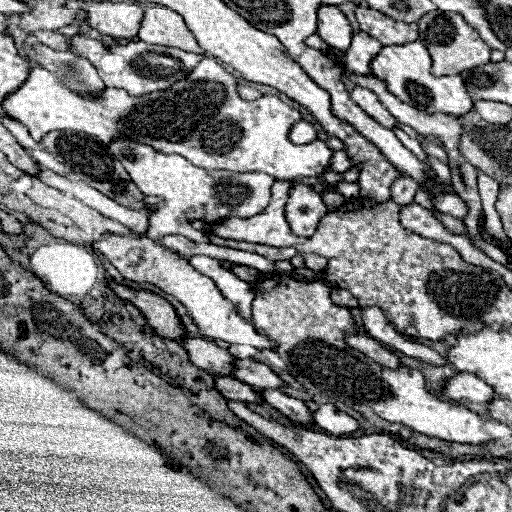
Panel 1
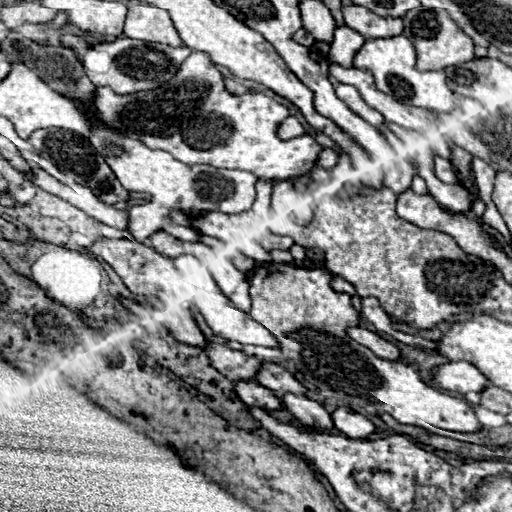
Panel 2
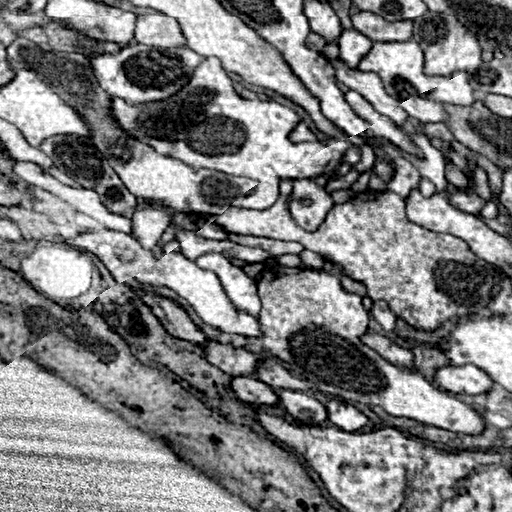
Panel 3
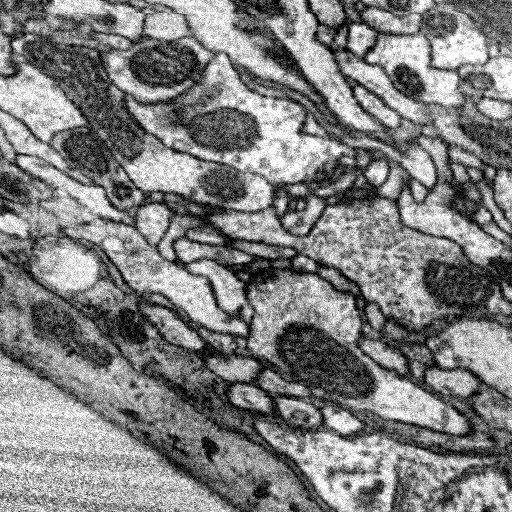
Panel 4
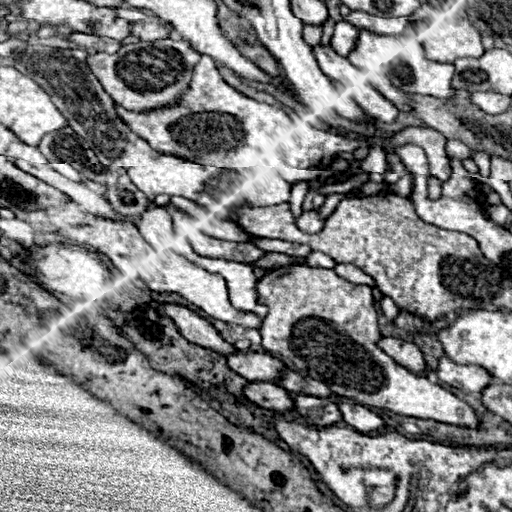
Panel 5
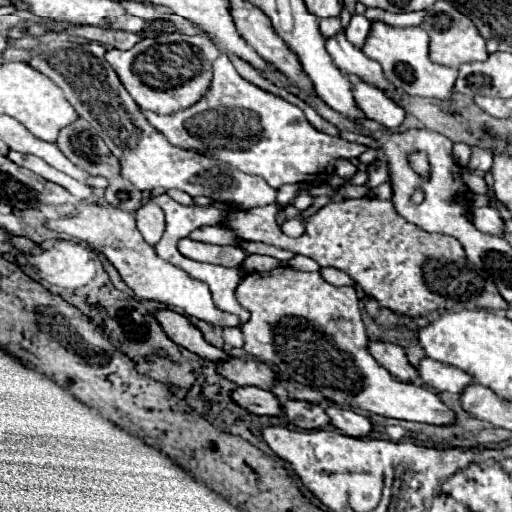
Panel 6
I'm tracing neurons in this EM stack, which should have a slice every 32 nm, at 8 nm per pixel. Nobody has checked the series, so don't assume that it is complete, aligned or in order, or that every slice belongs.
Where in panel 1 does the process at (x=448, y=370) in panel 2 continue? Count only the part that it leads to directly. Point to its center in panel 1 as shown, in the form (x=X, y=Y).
(x=464, y=388)

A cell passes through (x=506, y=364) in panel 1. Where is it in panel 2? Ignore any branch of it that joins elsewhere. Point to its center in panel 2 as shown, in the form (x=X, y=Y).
(x=510, y=359)

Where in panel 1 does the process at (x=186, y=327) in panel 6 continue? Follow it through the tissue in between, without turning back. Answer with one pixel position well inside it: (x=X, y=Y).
(x=163, y=317)

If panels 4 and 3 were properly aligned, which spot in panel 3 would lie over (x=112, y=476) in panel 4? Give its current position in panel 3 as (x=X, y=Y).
(x=119, y=472)

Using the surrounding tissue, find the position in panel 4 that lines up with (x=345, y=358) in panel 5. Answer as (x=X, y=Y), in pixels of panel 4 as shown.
(x=329, y=362)

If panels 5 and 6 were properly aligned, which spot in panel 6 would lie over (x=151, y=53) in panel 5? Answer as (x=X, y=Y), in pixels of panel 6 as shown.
(x=167, y=49)

